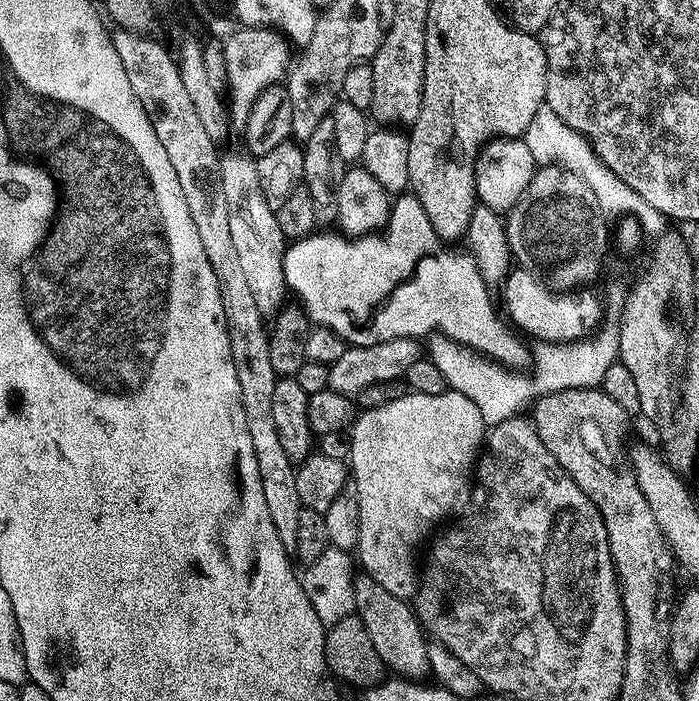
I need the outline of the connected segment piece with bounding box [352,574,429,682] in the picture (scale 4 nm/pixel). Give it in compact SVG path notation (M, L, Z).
M363 574L353 575L352 590L355 615L359 616L362 626L366 626L366 634L370 634L370 642L374 650L378 650L378 658L382 658L385 669L400 678L423 681L429 675L428 644L413 605L390 594L390 590L378 586L374 578Z

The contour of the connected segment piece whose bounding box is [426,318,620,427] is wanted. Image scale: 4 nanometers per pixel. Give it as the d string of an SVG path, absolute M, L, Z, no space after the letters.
M612 318L608 322L606 320L600 329L582 339L566 343L537 341L536 346L533 345L531 349L532 367L529 378L524 376L526 374L507 369L496 361L489 360L483 353L476 352L473 348L454 342L449 336L442 335L440 332L432 332L427 337L426 356L438 368L447 387L474 402L474 406L477 406L478 412L483 416L485 425L492 427L498 422L505 421L506 418L519 415L522 406L534 404L539 397L559 392L557 388L540 388L540 380L544 380L544 376L540 376L540 364L544 364L544 360L548 360L548 364L556 360L556 364L552 364L552 372L564 372L564 376L568 376L568 368L560 368L560 360L564 360L564 352L560 352L560 348L592 348L592 344L600 344L604 336L612 336L612 359L618 362L620 357L619 321Z

